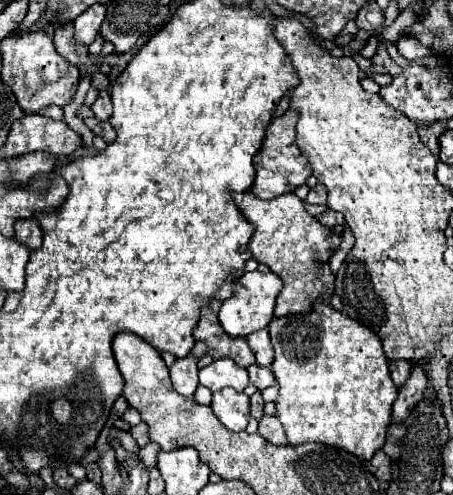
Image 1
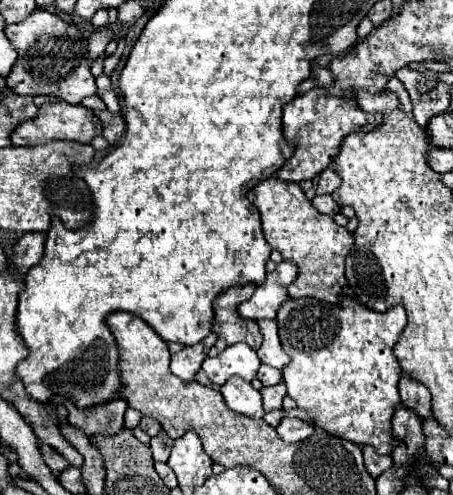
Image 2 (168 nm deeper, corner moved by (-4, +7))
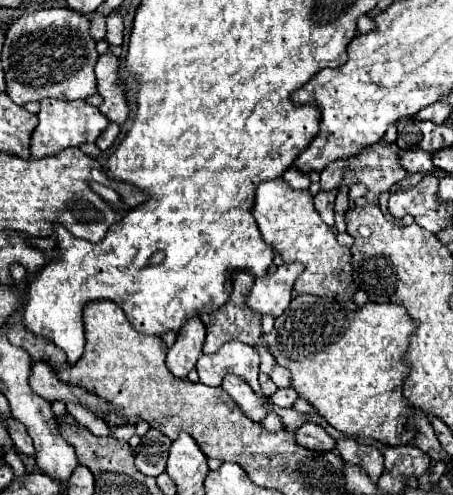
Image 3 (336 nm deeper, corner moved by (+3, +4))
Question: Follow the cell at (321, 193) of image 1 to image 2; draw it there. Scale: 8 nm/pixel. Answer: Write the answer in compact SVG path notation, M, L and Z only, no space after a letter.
M329 166L327 170L321 172L319 176L319 184L317 184L317 194L331 194L333 190L339 188L339 176L335 174L335 170Z

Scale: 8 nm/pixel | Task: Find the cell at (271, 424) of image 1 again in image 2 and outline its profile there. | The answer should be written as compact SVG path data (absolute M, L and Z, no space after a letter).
M283 418L275 430L277 430L279 438L285 440L285 442L301 442L301 440L305 440L307 436L311 436L315 428L313 428L311 424L307 424L305 420Z

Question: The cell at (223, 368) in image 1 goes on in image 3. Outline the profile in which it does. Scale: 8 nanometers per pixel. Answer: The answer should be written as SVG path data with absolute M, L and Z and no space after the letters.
M228 341L224 343L216 353L202 355L196 363L200 381L208 387L218 387L224 379L224 375L234 373L242 377L258 396L271 403L271 399L265 396L258 385L258 373L260 373L260 357L256 355L254 347L240 343L240 341Z

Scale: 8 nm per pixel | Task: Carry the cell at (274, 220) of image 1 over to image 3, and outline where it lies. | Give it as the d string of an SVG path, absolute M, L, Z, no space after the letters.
M282 177L274 181L264 181L256 191L256 203L254 203L252 215L256 217L262 239L270 243L282 255L284 261L304 263L306 271L300 275L300 279L294 285L296 293L332 297L344 307L356 309L356 303L352 301L352 297L358 291L358 287L354 285L354 279L352 279L350 249L344 245L338 245L332 229L320 219L318 211L314 209L314 199L310 191L292 189Z

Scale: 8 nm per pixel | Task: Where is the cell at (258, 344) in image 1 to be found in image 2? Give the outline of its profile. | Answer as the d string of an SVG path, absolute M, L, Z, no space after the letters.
M257 320L257 324L263 334L263 344L257 350L259 360L267 366L283 370L283 366L289 364L289 356L281 348L281 342L277 336L277 322L275 320Z

